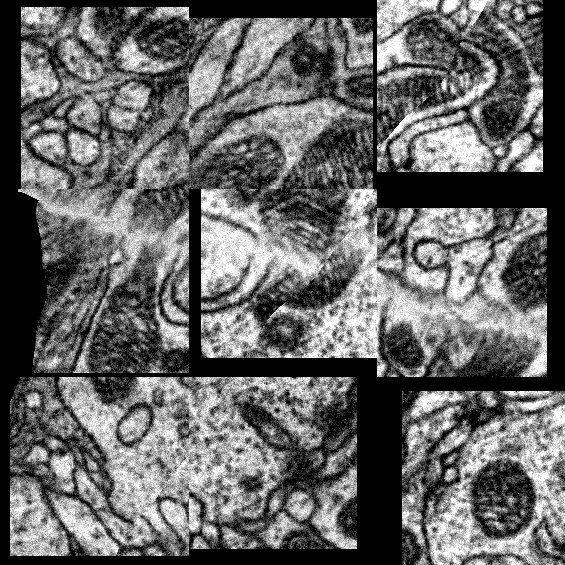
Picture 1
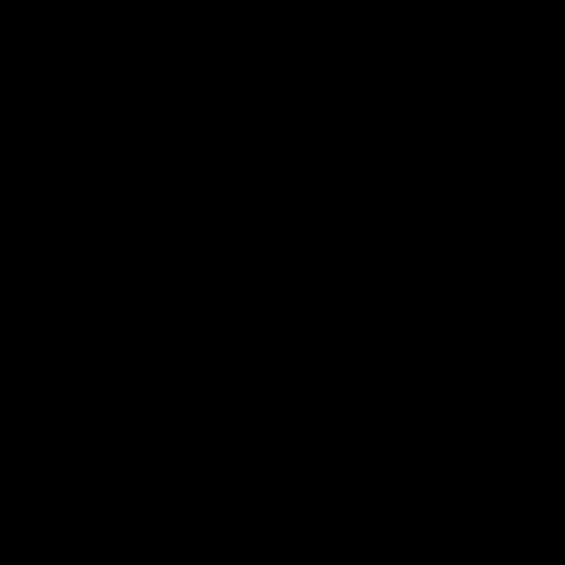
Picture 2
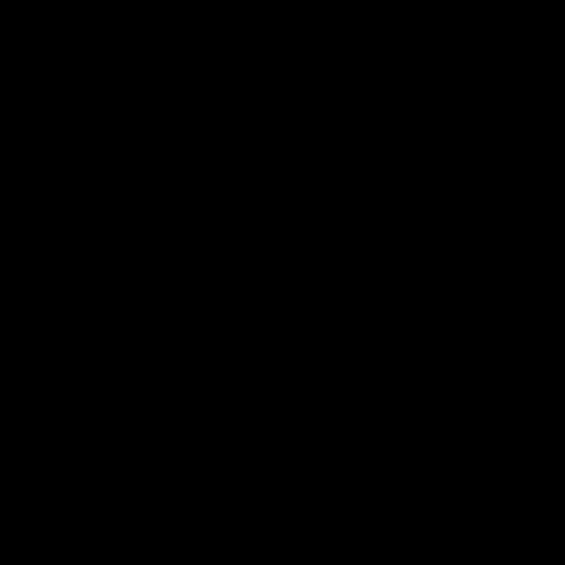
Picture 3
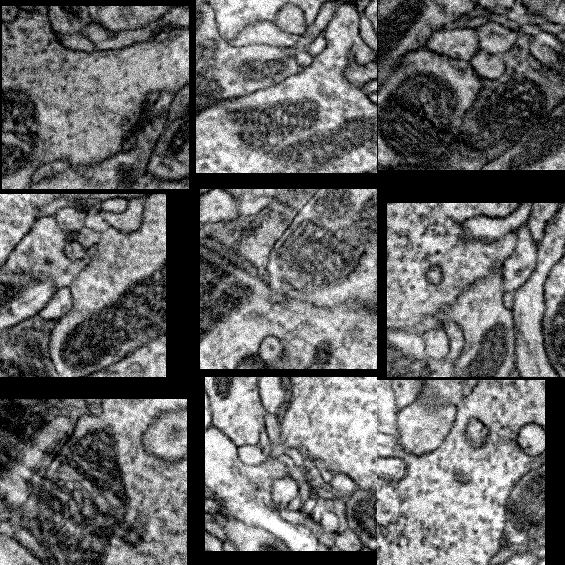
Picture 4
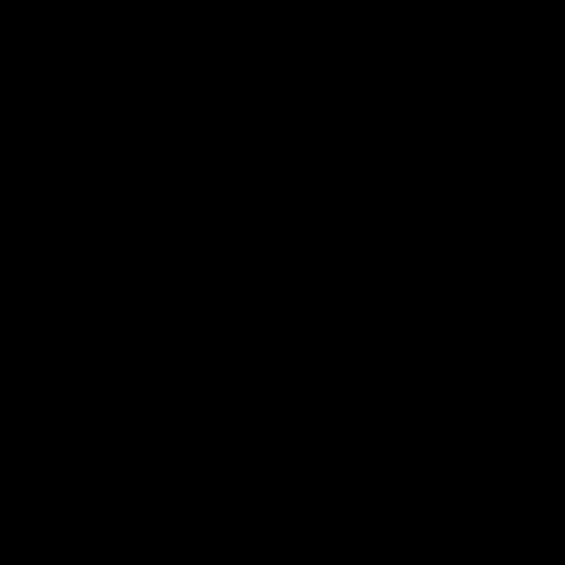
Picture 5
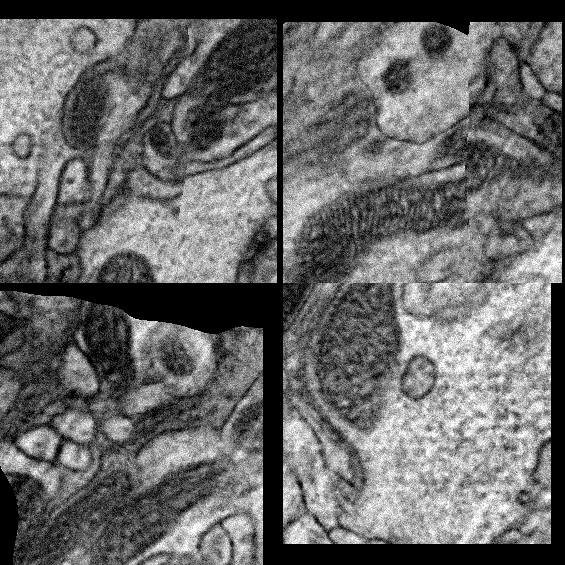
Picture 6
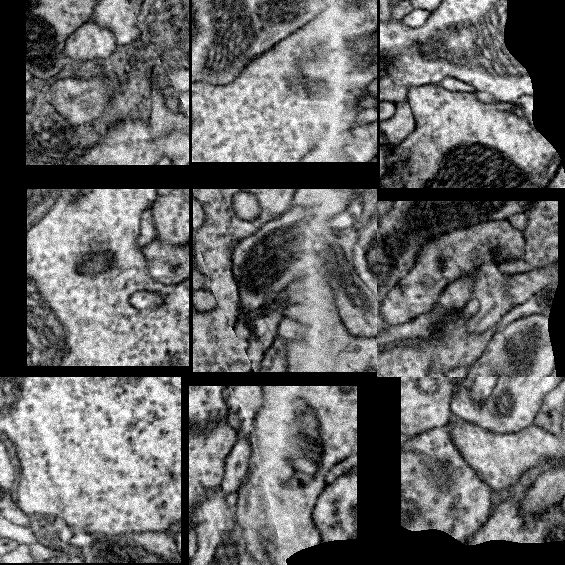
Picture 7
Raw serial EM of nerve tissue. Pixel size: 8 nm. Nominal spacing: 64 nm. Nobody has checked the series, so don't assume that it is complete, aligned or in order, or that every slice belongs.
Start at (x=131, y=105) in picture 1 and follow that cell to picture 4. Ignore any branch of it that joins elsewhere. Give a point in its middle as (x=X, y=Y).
(x=218, y=206)

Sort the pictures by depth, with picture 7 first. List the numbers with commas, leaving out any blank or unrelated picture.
7, 4, 6, 1

